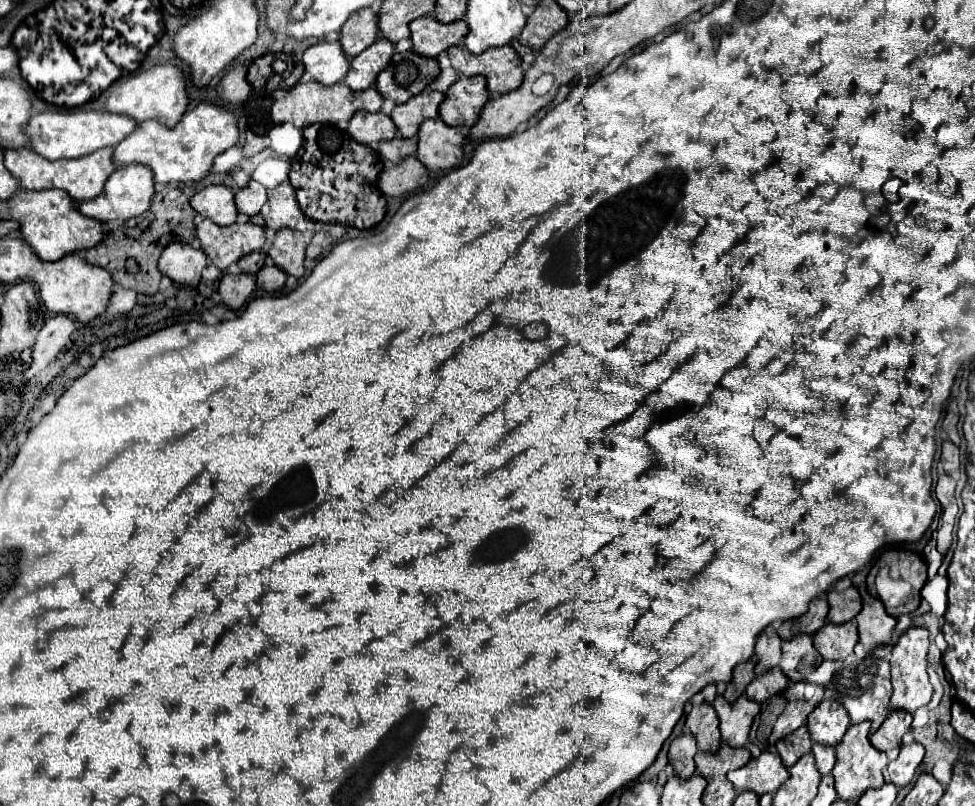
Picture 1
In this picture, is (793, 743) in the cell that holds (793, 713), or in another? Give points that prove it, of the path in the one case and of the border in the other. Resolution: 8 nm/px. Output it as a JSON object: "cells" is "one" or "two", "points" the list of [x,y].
{"cells":"two","points":[[773,745],[783,737],[798,730],[800,726],[806,725]]}

